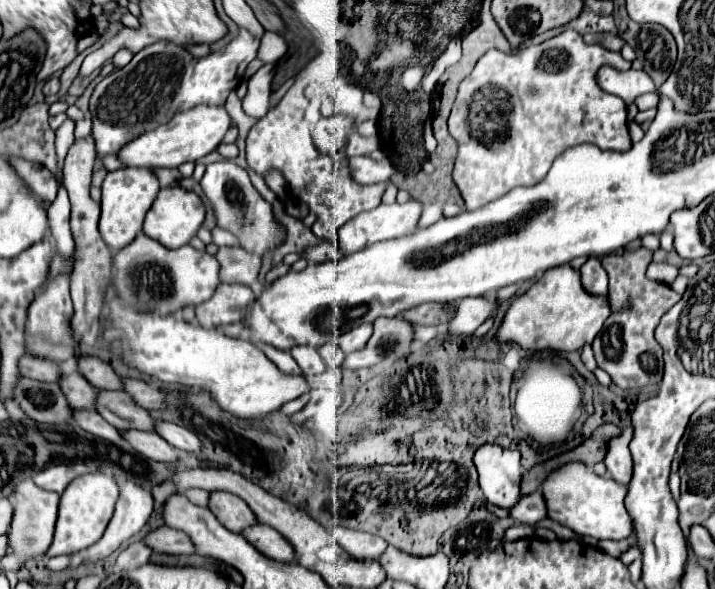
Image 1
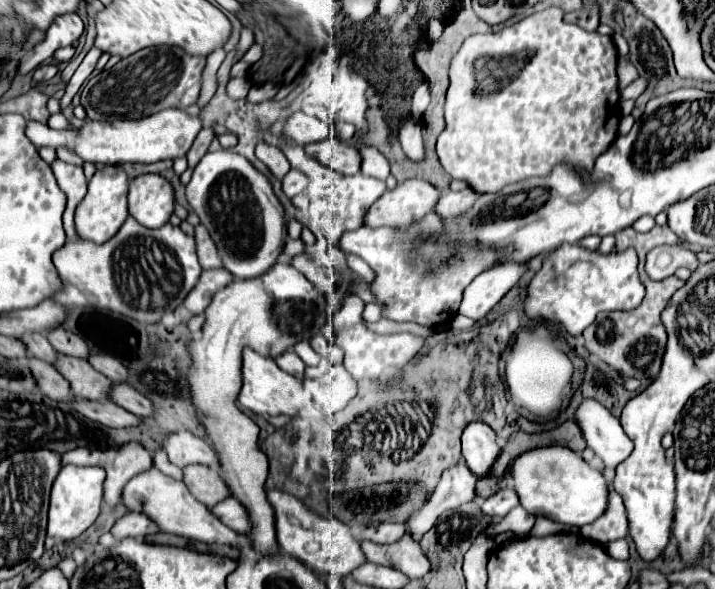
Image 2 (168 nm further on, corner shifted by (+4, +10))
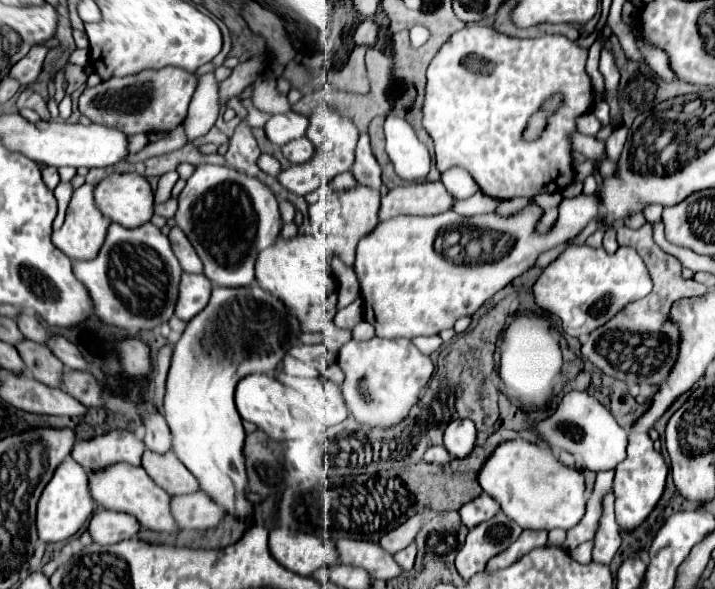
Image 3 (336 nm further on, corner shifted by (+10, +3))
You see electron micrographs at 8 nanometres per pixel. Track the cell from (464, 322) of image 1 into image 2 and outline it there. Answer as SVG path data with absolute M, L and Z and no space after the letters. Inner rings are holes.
M501 265L499 269L489 269L489 271L483 271L481 275L477 275L469 287L463 291L463 301L461 301L461 307L459 307L459 315L465 315L465 317L471 317L475 321L481 321L501 299L503 295L519 281L519 277L525 273L525 265Z

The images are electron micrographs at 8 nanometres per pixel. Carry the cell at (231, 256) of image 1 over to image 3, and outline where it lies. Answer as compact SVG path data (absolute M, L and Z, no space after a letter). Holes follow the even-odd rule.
M171 228L169 232L169 240L171 240L171 248L173 248L173 254L177 256L179 264L183 272L190 274L203 273L203 264L199 260L199 256L195 254L191 242L187 240L187 236L181 232L181 228Z

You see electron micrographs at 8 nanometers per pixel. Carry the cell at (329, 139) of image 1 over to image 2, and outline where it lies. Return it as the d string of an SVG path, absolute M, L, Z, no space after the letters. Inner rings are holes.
M303 111L293 113L287 123L285 123L285 131L299 141L301 145L309 145L309 143L319 143L325 141L329 137L335 137L335 131L323 123L319 117L315 115L305 115Z

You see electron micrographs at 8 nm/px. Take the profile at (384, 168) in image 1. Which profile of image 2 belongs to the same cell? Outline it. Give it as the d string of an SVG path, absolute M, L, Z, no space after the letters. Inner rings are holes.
M327 139L315 145L305 145L305 149L307 153L311 153L311 157L319 159L323 165L331 167L337 173L355 175L361 171L361 163L363 163L361 153L349 147L347 143L339 143L337 139Z

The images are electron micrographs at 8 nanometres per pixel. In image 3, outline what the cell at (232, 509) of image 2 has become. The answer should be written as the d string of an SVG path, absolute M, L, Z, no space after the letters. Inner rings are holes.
M197 490L191 494L171 496L171 514L179 528L207 530L221 522L223 510L203 490Z

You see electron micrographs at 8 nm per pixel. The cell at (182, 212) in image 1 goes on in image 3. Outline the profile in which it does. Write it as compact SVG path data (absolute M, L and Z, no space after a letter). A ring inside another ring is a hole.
M111 174L95 186L95 202L111 222L137 228L153 216L153 192L139 174Z

